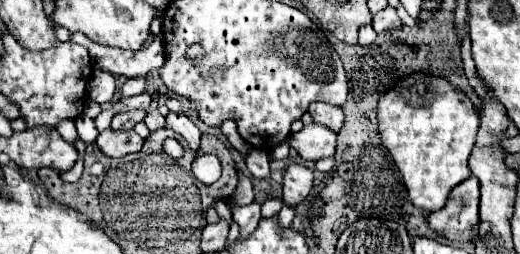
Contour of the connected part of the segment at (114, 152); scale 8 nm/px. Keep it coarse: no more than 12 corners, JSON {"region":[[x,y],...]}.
{"region":[[108,128],[96,138],[110,158],[138,152],[144,140],[134,130]]}

